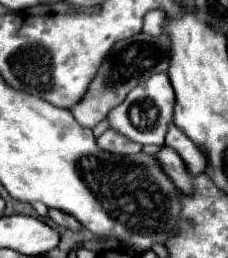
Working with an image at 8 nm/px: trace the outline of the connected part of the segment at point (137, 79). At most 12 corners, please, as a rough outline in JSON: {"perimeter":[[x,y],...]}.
{"perimeter":[[167,35],[117,41],[81,103],[93,129],[133,87],[167,71]]}

